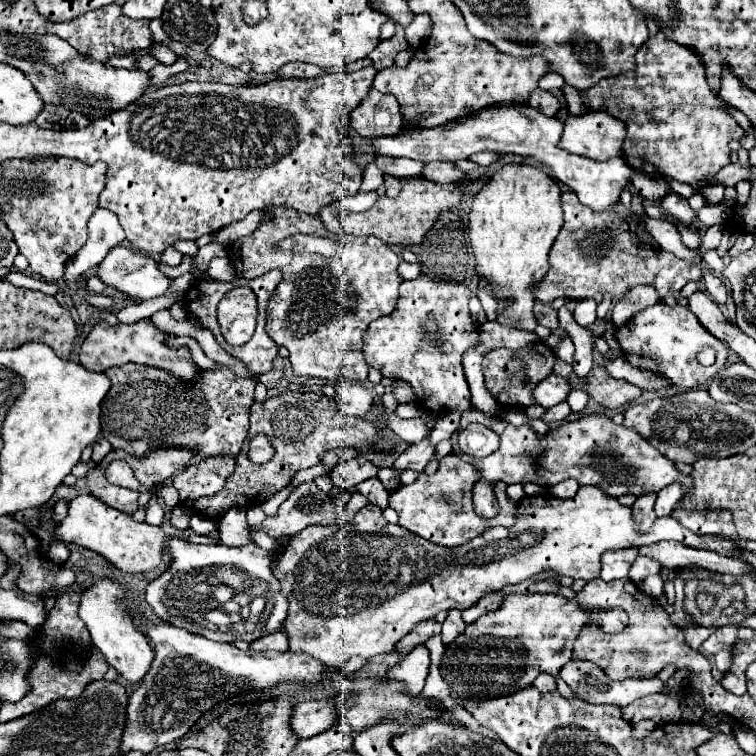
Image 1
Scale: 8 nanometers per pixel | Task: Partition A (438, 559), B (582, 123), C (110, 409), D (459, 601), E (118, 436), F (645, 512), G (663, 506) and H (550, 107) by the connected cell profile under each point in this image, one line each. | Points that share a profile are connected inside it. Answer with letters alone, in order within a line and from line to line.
A D
B
C E
F
G
H

